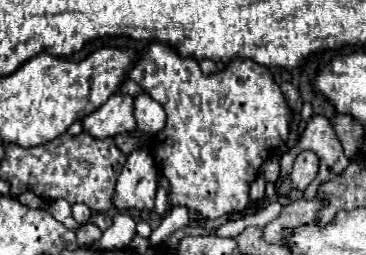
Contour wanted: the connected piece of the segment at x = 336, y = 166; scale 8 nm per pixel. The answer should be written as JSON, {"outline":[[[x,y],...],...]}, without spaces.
{"outline":[[[310,117],[302,139],[280,157],[281,171],[275,183],[277,189],[279,189],[284,178],[291,173],[296,157],[304,149],[310,149],[320,157],[320,173],[304,191],[304,197],[310,199],[318,193],[318,187],[322,183],[328,183],[334,177],[344,173],[344,169],[348,167],[348,159],[342,151],[342,145],[340,145],[336,133],[332,129],[332,125],[328,123],[328,119],[326,117]]]}

